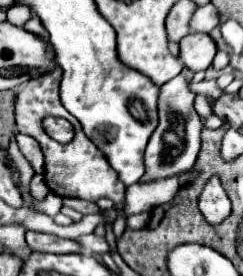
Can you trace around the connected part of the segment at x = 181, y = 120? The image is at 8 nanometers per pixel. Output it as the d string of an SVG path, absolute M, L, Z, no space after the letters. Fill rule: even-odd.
M182 76L172 78L160 88L160 112L158 114L160 114L160 124L146 146L146 154L144 154L146 172L142 174L140 184L164 180L164 178L180 176L188 172L194 166L196 156L200 152L200 134L202 134L204 124L194 110L194 92L188 90L188 82Z

